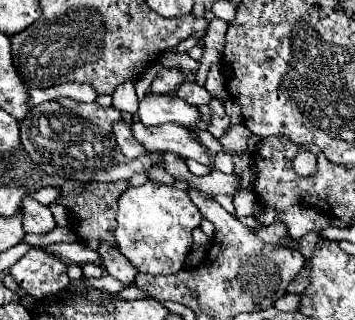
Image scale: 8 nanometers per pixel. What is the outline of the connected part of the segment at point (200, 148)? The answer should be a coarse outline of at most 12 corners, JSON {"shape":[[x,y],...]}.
{"shape":[[176,123],[132,133],[146,151],[170,151],[212,165],[206,147]]}

